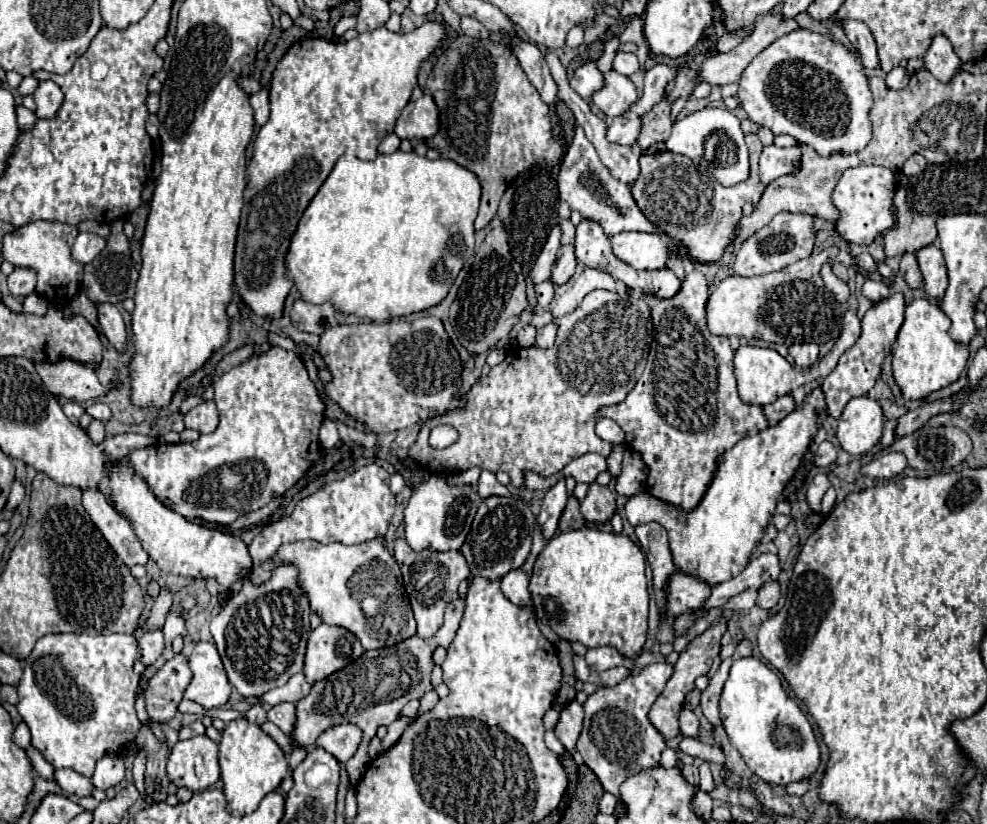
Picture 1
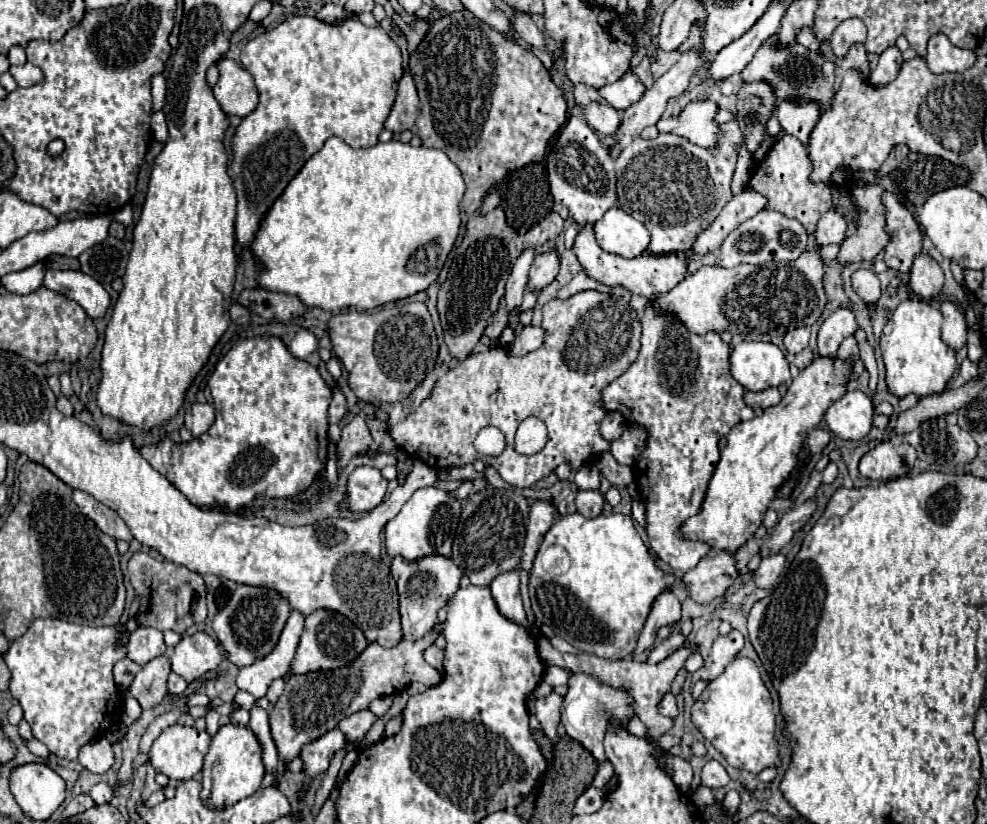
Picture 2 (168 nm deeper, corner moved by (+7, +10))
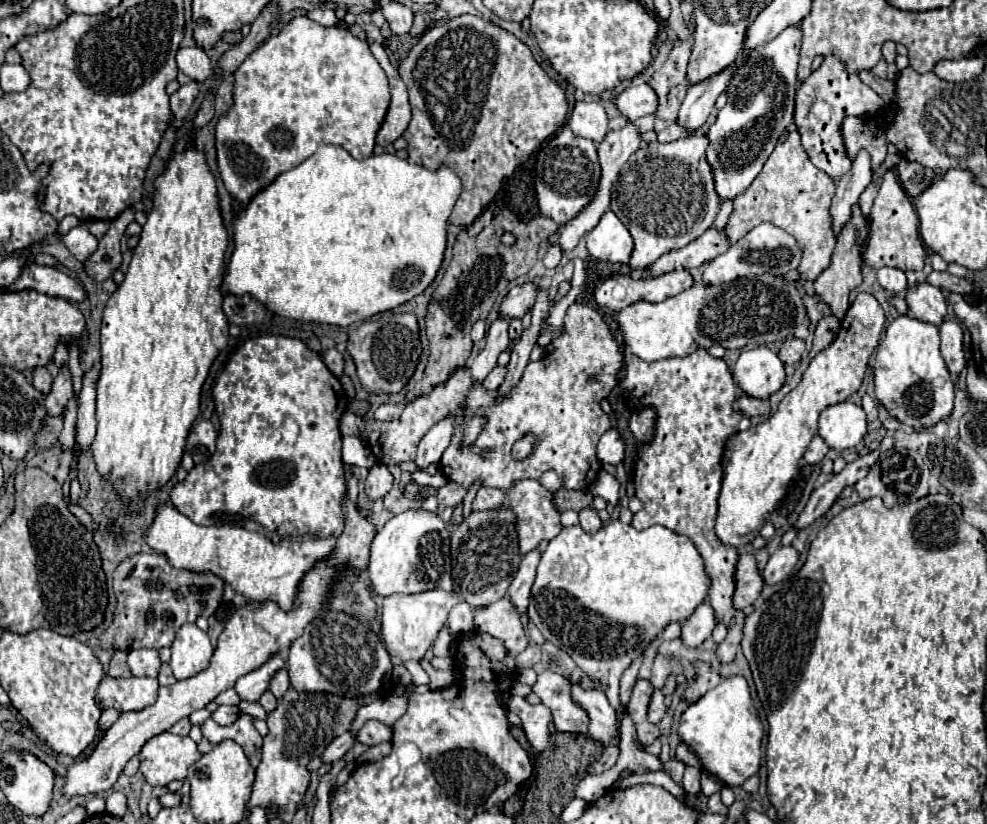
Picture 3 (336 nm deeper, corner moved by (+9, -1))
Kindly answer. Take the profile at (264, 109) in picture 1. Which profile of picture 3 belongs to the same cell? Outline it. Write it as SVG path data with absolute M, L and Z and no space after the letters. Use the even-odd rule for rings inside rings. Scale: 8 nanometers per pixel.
M182 47L176 53L176 63L182 73L186 73L190 79L208 79L214 75L214 69L210 65L210 59L200 47Z

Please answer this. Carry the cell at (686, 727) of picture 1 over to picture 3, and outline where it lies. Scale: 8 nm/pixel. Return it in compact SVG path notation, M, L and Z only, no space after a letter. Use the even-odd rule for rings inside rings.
M660 689L654 691L654 697L652 697L652 703L650 703L650 709L648 709L648 721L658 725L660 719L664 717L666 713L666 703L664 703L664 695Z

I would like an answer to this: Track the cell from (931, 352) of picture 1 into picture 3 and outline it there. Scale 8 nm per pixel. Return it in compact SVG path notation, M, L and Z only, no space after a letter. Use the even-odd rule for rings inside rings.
M908 315L888 323L874 363L874 385L878 401L892 417L912 429L934 427L946 419L954 407L954 383L940 355L940 333L932 323Z

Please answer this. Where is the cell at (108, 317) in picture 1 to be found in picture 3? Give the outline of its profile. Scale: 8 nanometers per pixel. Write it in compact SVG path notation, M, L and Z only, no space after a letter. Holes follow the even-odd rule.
M30 263L24 269L24 275L10 287L10 291L24 289L34 289L48 297L60 297L76 303L82 303L86 299L86 291L72 275L54 267L40 267L36 263Z

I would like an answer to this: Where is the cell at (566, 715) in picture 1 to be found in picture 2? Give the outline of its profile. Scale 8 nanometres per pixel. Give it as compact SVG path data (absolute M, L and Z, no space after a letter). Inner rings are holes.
M552 692L546 698L536 698L534 700L536 706L536 718L540 722L542 732L554 740L556 738L556 728L560 724L560 706L562 706L562 696Z

